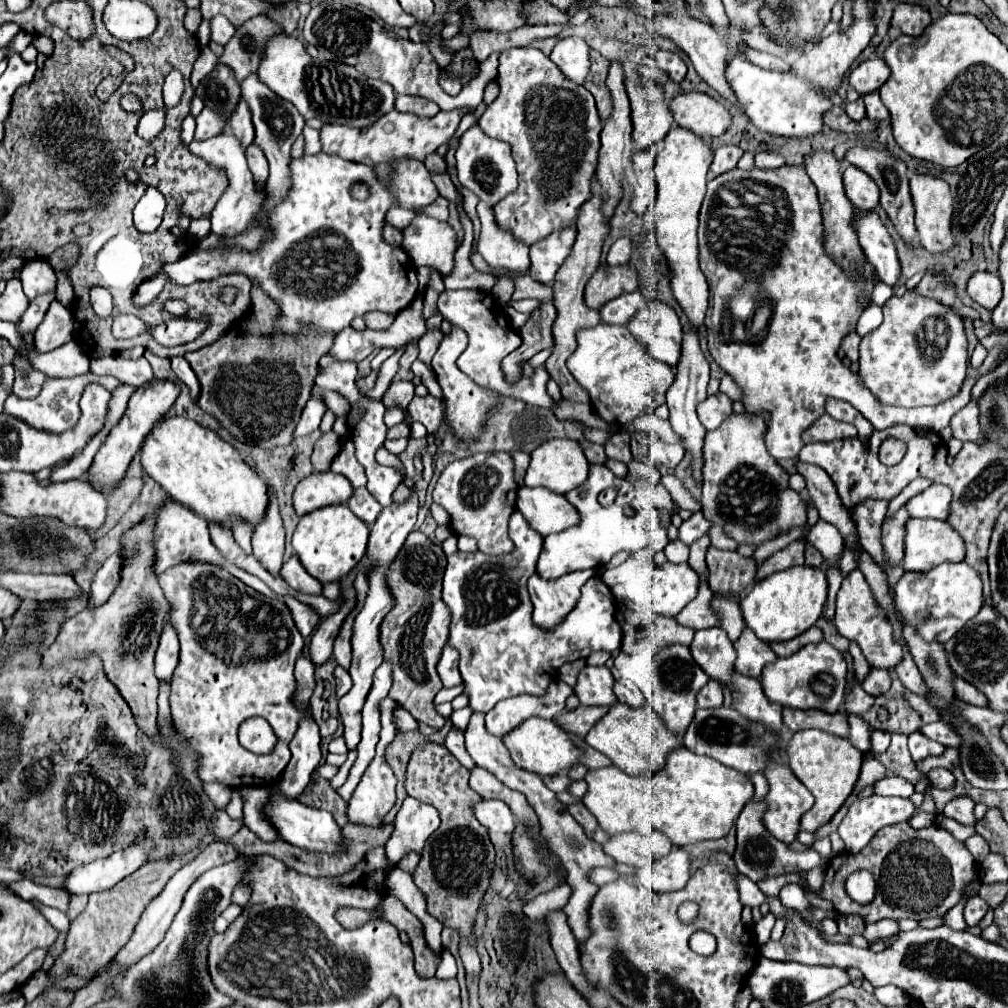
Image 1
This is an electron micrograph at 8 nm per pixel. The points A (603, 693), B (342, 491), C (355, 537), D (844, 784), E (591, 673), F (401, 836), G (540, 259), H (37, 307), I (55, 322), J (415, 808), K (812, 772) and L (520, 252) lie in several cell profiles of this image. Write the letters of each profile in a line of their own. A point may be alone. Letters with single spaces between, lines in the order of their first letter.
A E
B
C
D K
F J
G
H
I
L

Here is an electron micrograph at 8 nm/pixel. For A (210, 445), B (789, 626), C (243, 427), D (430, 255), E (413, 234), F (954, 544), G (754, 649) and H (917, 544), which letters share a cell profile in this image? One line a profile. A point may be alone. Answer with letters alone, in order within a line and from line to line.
A
B
C
D E
F H
G

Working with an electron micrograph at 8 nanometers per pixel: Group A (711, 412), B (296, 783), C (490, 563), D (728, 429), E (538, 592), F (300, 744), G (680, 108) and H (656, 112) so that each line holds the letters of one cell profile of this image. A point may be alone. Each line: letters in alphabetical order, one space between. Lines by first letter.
A
B F
C
D
E
G
H

